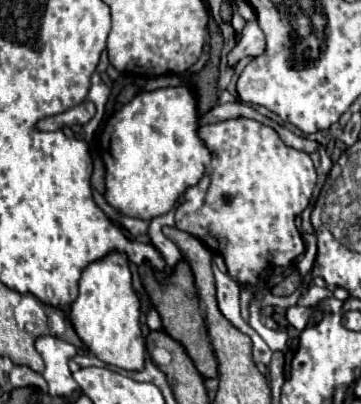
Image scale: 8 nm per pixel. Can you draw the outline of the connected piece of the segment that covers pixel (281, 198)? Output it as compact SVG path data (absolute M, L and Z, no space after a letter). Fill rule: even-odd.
M230 119L222 123L202 125L198 129L200 139L206 143L206 147L212 153L212 163L206 169L204 177L198 185L190 187L184 195L184 203L176 211L176 227L182 231L188 231L190 235L198 237L202 243L214 247L222 253L228 273L232 279L244 285L258 287L262 283L262 271L280 265L290 265L300 253L304 253L304 241L300 231L296 229L296 217L308 207L314 185L316 185L316 169L312 165L312 159L308 153L288 147L274 129L246 119ZM214 177L224 177L224 187L210 187Z

